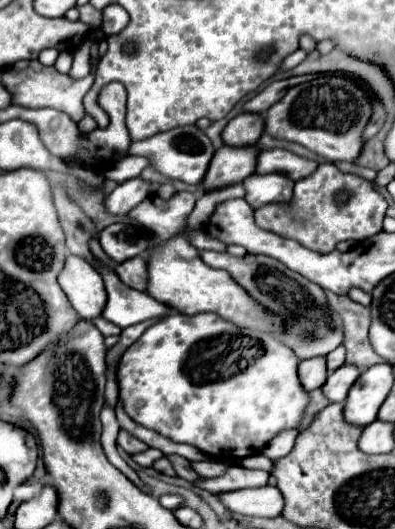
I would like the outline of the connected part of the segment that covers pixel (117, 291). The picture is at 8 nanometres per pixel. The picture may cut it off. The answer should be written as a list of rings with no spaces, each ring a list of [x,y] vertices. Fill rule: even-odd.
[[[99,261],[95,269],[101,273],[101,277],[105,281],[107,295],[109,295],[107,305],[103,309],[103,317],[107,321],[115,323],[117,327],[125,329],[125,327],[137,325],[141,321],[159,319],[159,317],[173,313],[173,309],[169,305],[155,301],[149,293],[135,291],[135,289],[123,285],[119,281],[119,277],[115,275],[115,271],[111,267],[107,267],[105,263]]]

